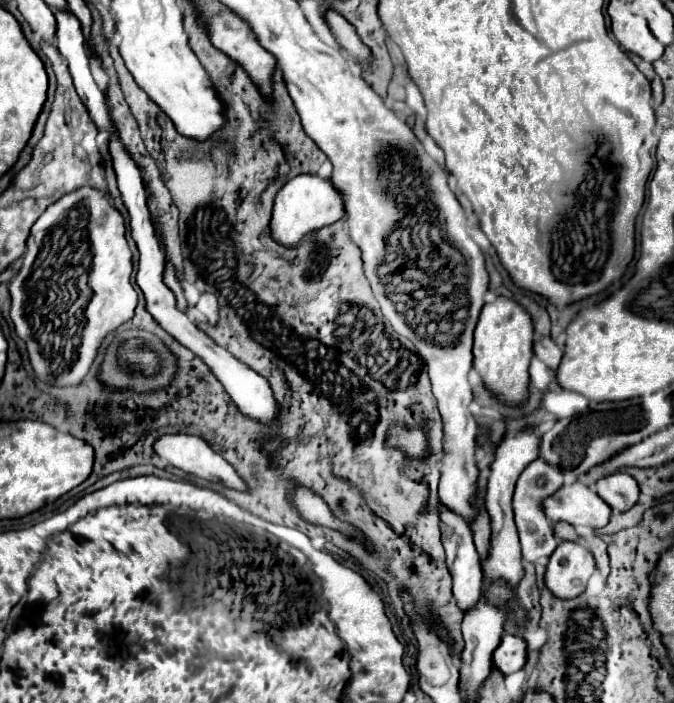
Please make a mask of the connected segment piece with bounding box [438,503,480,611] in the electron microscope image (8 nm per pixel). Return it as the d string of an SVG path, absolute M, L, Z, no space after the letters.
M440 503L440 523L442 523L442 543L446 549L446 565L454 577L454 597L456 603L462 611L468 611L468 607L472 607L472 603L476 603L476 599L480 599L480 555L472 543L472 529L468 527L468 523L464 523L464 519L460 519L460 515L452 515L452 511L448 511L448 507L444 507L444 503Z

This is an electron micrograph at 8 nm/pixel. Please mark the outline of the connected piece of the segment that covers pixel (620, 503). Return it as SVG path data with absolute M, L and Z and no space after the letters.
M616 471L596 483L596 493L614 511L628 511L638 501L638 483L628 473Z

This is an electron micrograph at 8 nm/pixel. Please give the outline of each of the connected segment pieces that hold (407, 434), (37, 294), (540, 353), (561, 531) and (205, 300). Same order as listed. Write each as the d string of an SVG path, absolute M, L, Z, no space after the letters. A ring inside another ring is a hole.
M396 425L392 431L390 431L390 445L402 449L408 457L414 457L414 459L426 459L430 455L430 449L428 449L428 443L426 443L426 437L422 431L418 429L404 429L402 425Z
M82 187L80 191L64 195L60 201L50 205L32 227L32 233L26 241L26 255L22 257L22 267L10 283L10 317L18 337L26 341L32 369L40 381L56 387L80 385L90 373L104 337L132 319L138 293L130 285L132 253L124 233L126 227L122 215L112 207L106 195L90 187ZM68 277L70 281L76 279L76 283L68 283L76 287L76 305L70 301L70 291L62 291L62 285L66 285L64 281Z
M546 337L546 339L542 339L540 343L534 345L534 355L536 355L540 361L544 361L550 369L556 371L556 367L560 365L560 359L562 359L562 355L564 355L564 351L562 351L550 337Z
M560 521L560 523L554 525L554 535L560 537L560 539L564 539L564 541L576 541L578 539L574 527L570 523L564 523L564 521Z
M202 293L200 295L200 301L196 303L196 309L200 313L204 313L210 323L216 323L218 321L218 301L216 301L216 295Z

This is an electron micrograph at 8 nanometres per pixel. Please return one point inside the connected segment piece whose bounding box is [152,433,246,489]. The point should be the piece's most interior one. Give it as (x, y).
(189, 453)

